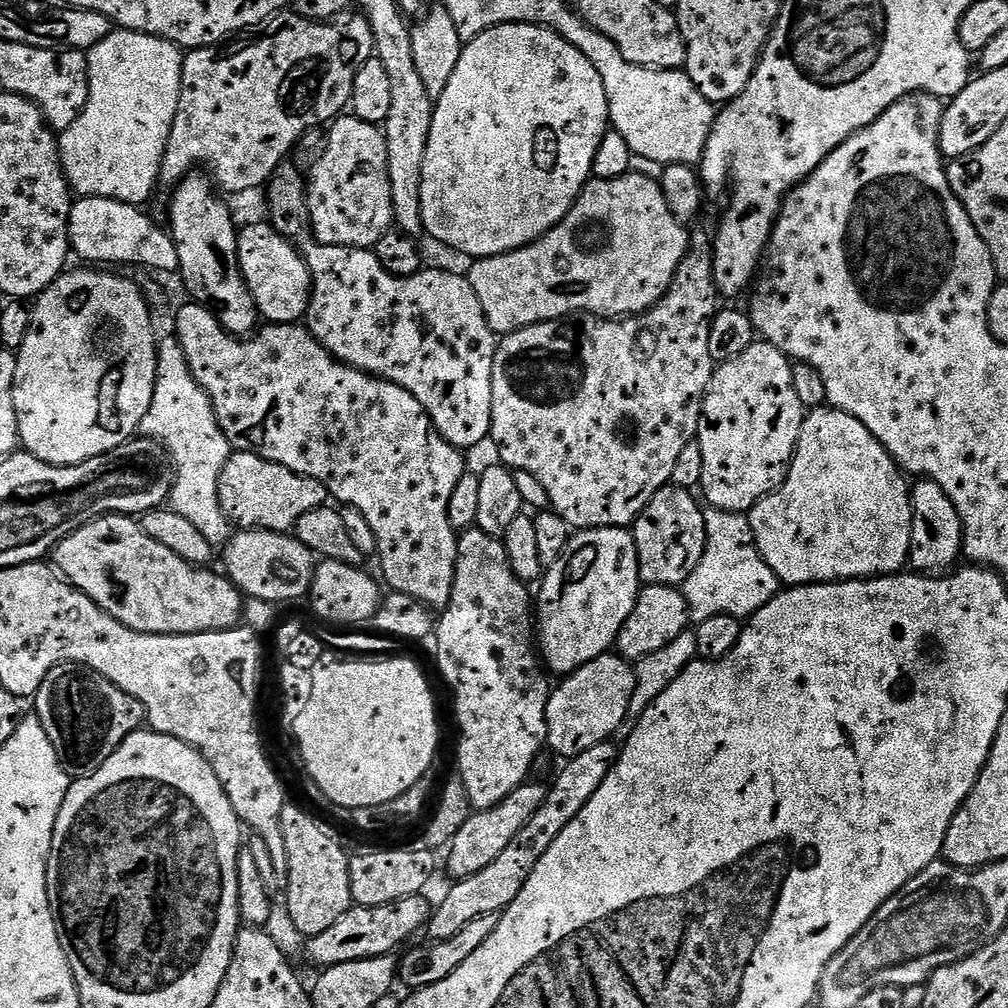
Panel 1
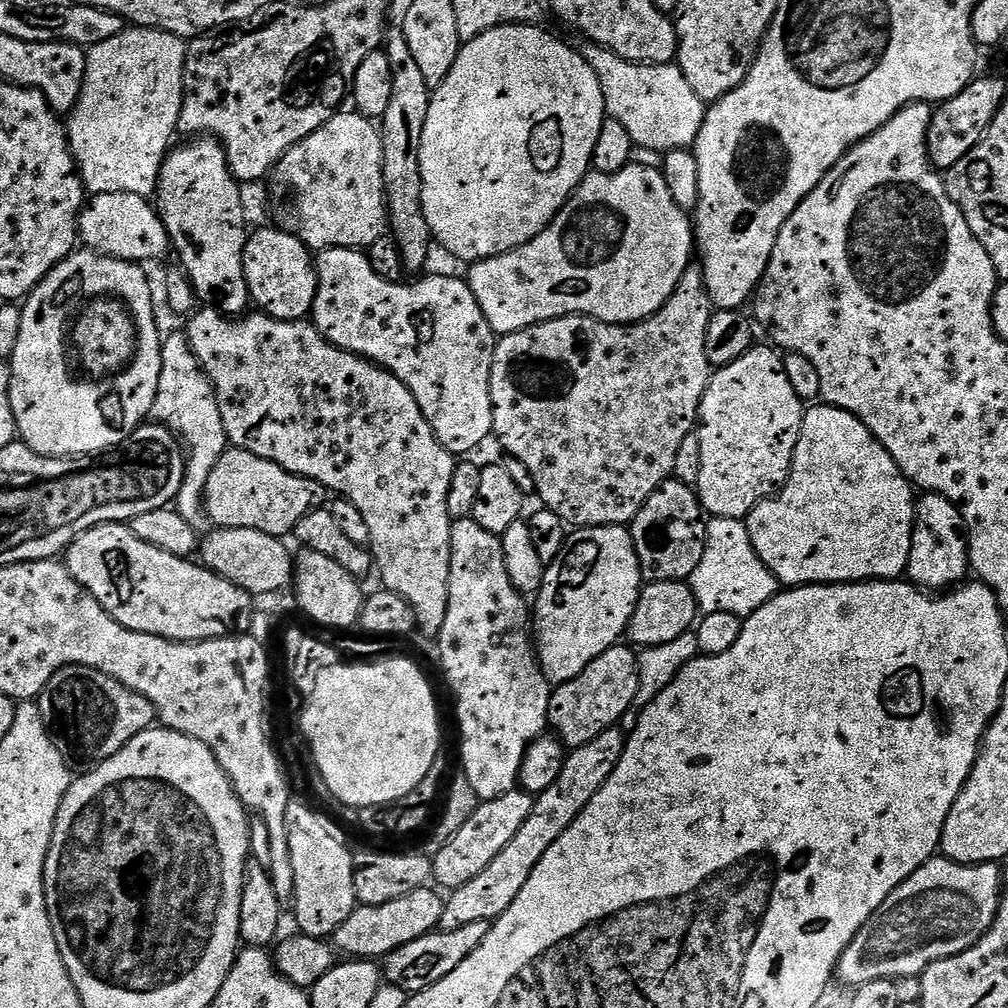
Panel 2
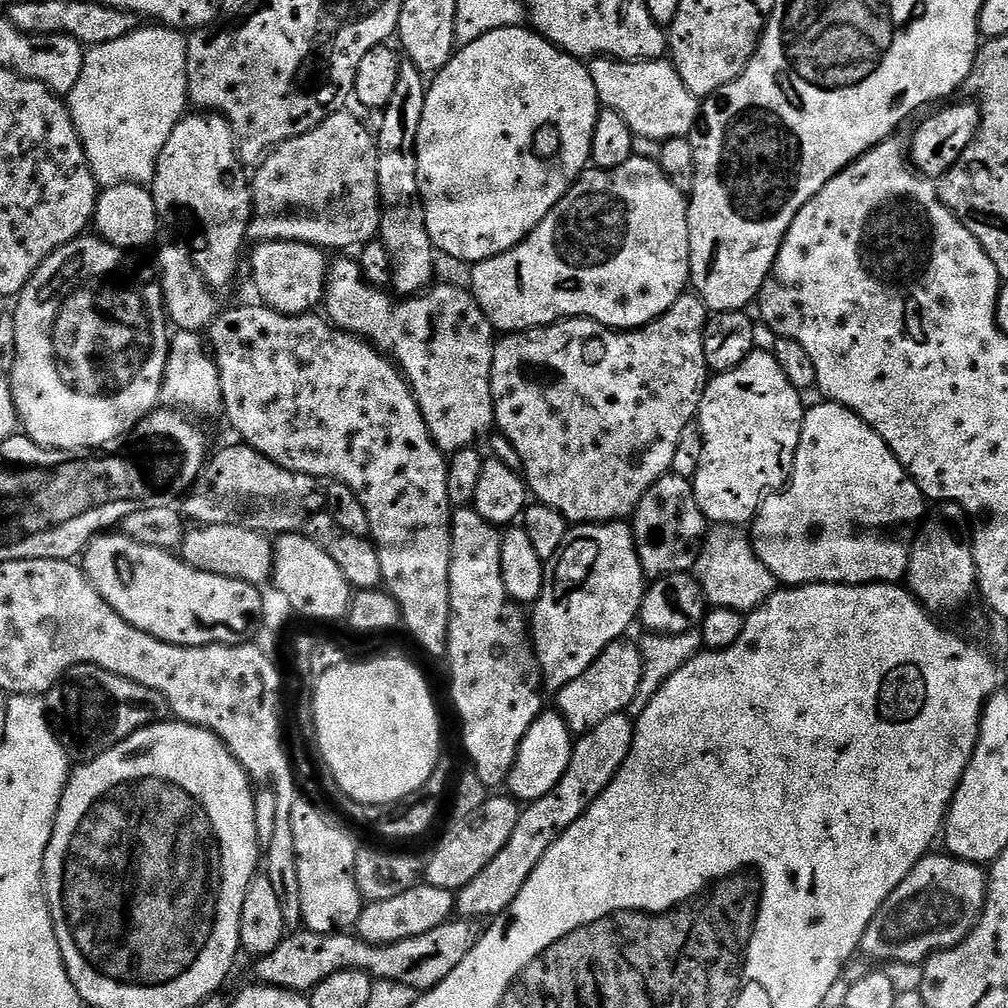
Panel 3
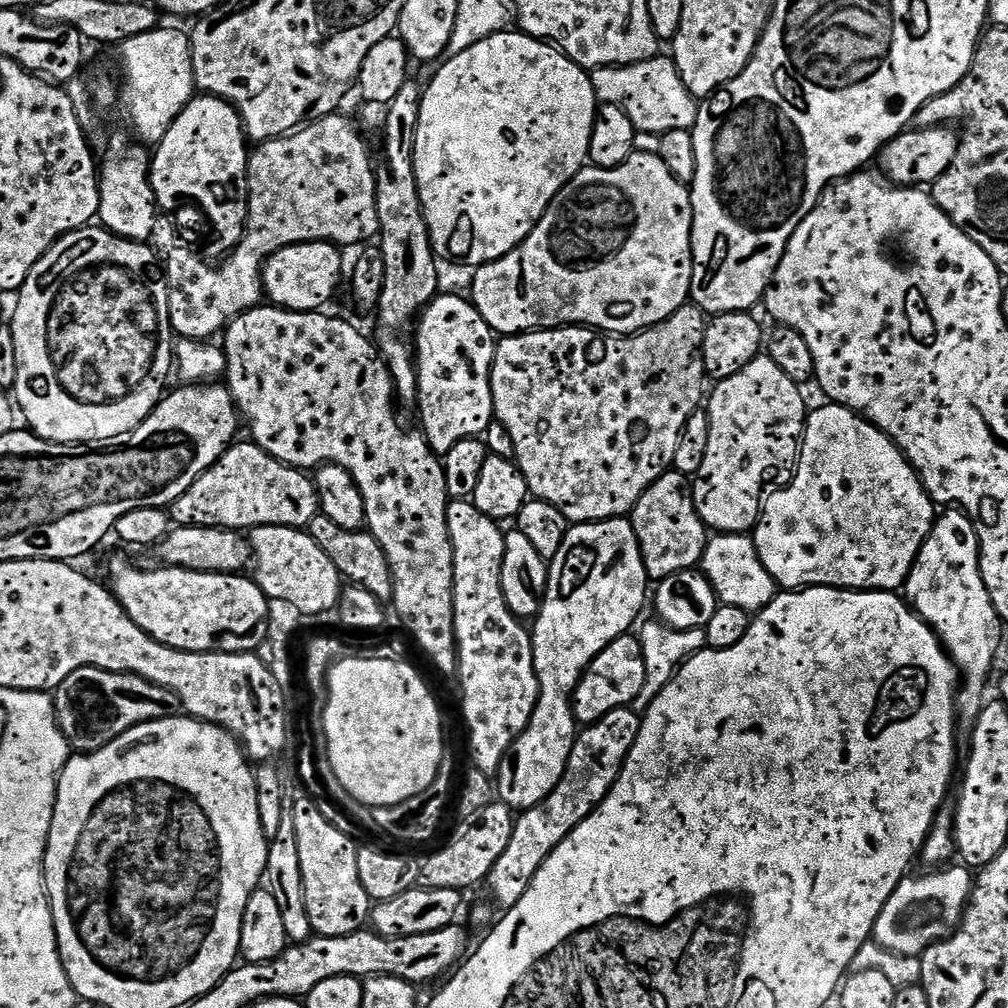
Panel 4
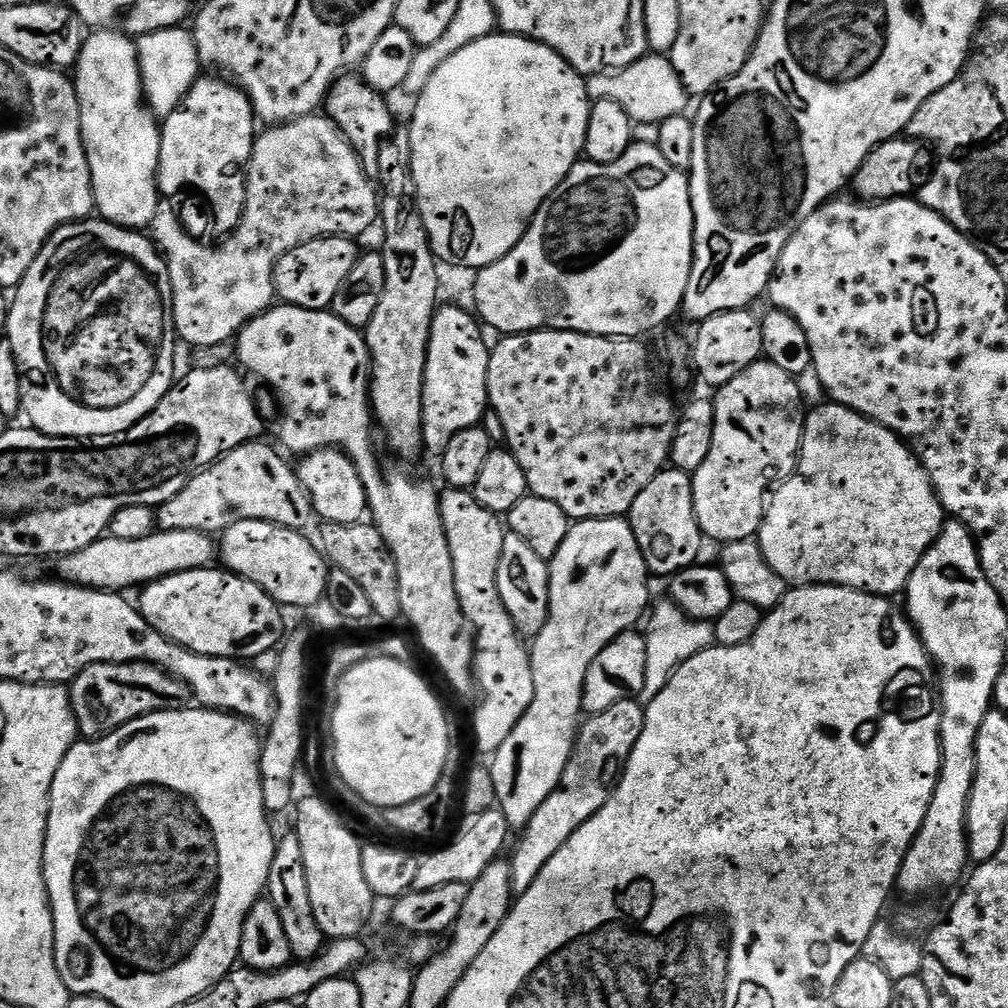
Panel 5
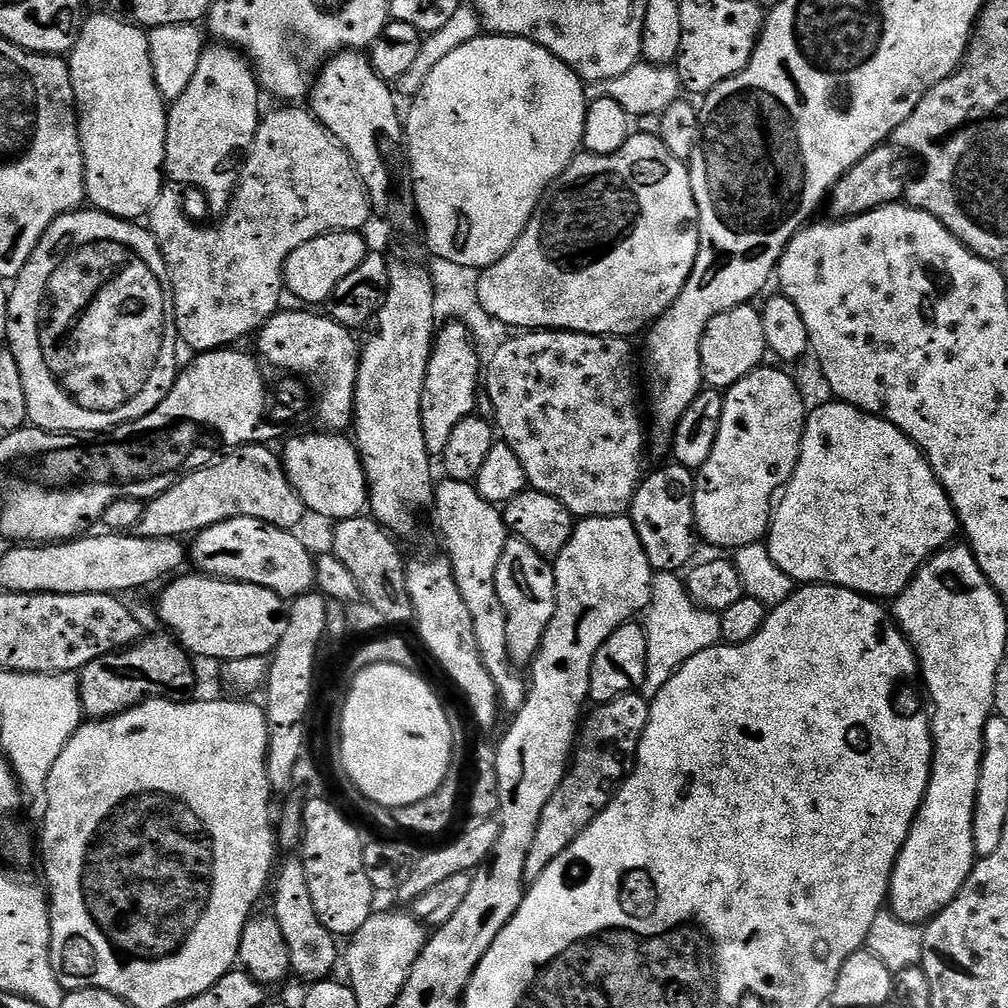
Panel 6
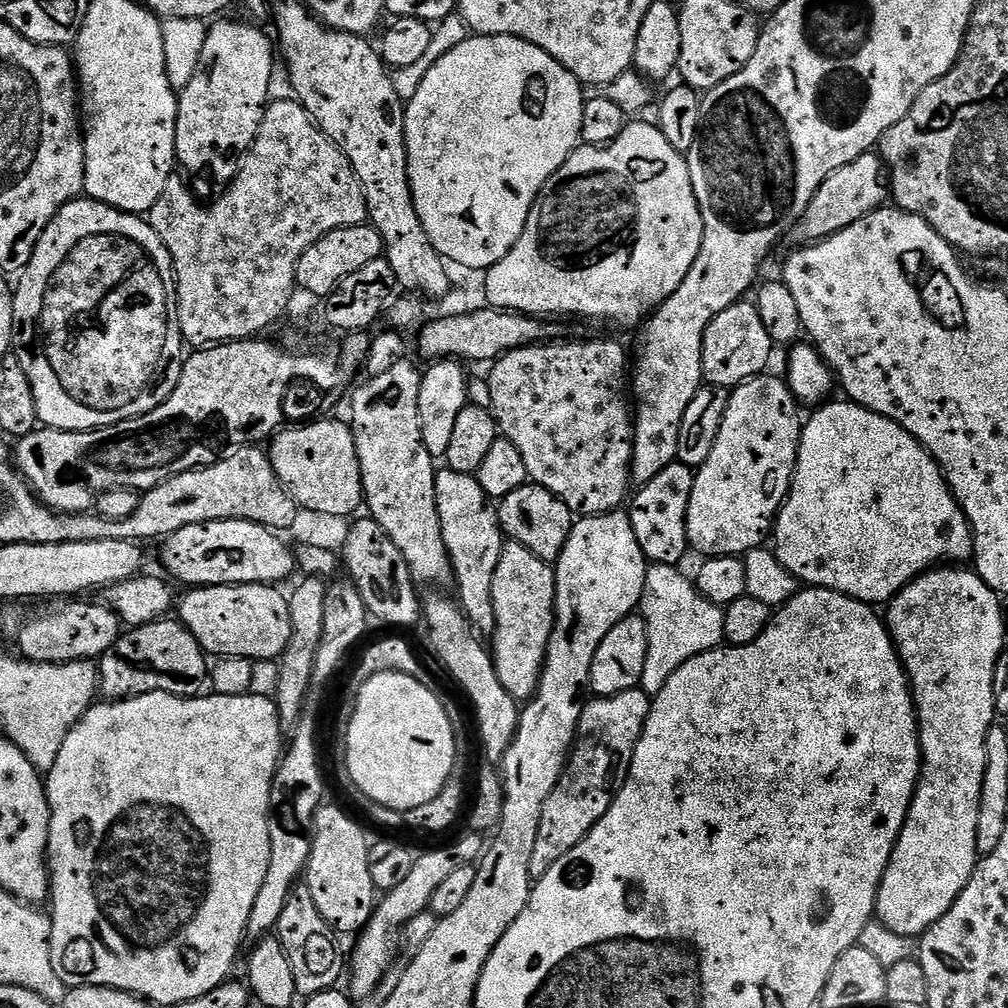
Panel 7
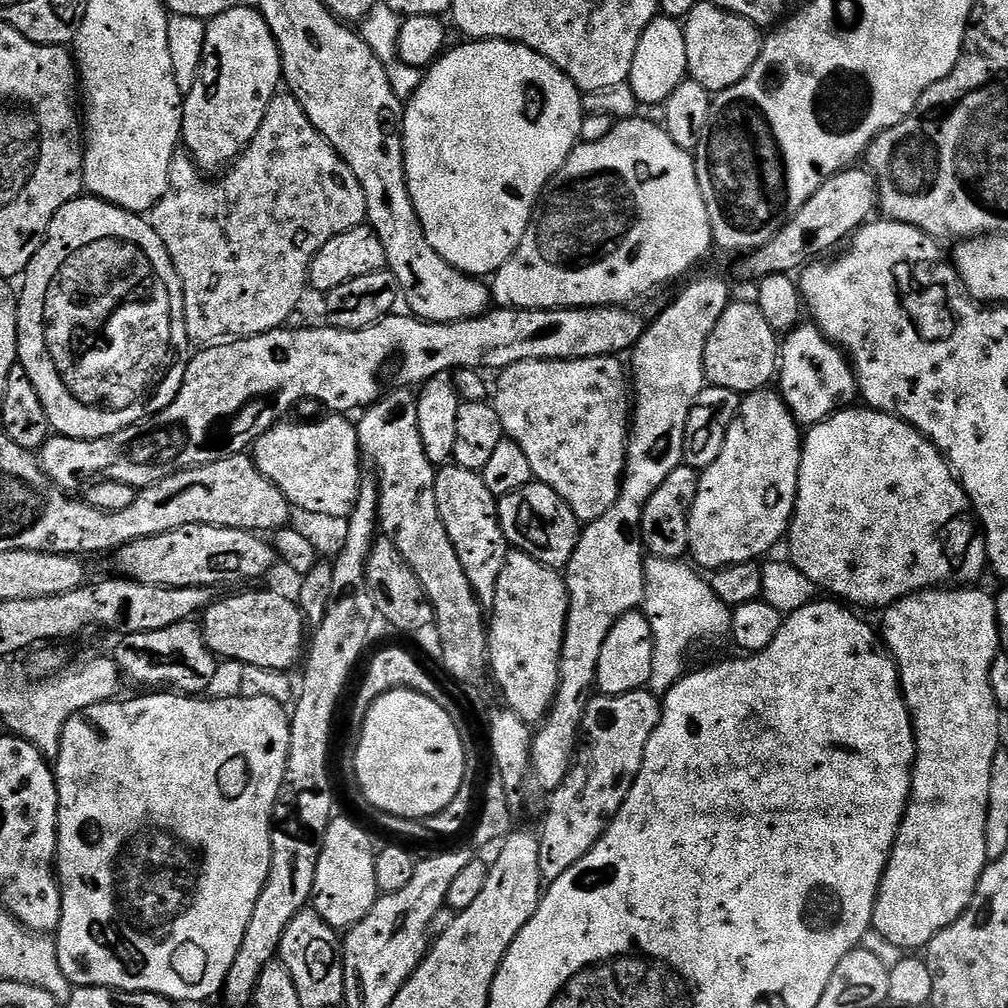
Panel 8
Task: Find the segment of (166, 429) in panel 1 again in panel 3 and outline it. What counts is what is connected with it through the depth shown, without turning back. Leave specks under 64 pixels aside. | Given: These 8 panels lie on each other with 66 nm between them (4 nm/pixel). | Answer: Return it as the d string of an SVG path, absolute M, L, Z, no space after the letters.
M198 332L171 333L168 341L168 361L166 374L160 391L160 404L165 408L183 410L188 414L201 412L204 416L220 416L224 410L224 395L220 370L215 355L210 351L205 337Z

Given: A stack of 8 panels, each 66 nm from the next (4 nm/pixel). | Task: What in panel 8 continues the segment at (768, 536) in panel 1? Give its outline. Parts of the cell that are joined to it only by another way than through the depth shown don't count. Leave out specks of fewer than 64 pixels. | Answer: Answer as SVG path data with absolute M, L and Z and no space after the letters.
M844 406L827 416L820 424L813 424L807 429L800 449L800 473L798 474L798 494L796 495L796 509L792 515L792 523L788 525L787 559L810 582L814 582L817 589L826 591L833 597L847 602L849 605L861 604L864 608L883 610L898 602L911 592L920 592L923 588L933 586L968 586L983 574L988 564L988 551L984 545L982 529L977 521L976 513L972 511L972 504L964 487L954 475L952 468L944 459L942 453L931 444L912 424L891 416L888 412L878 412L874 408L859 406Z

